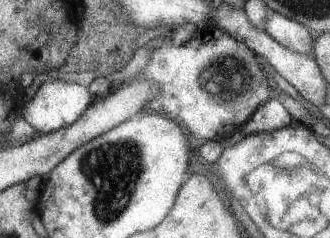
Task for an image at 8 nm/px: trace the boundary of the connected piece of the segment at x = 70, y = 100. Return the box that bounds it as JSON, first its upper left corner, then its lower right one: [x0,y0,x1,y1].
[23,80,93,133]

